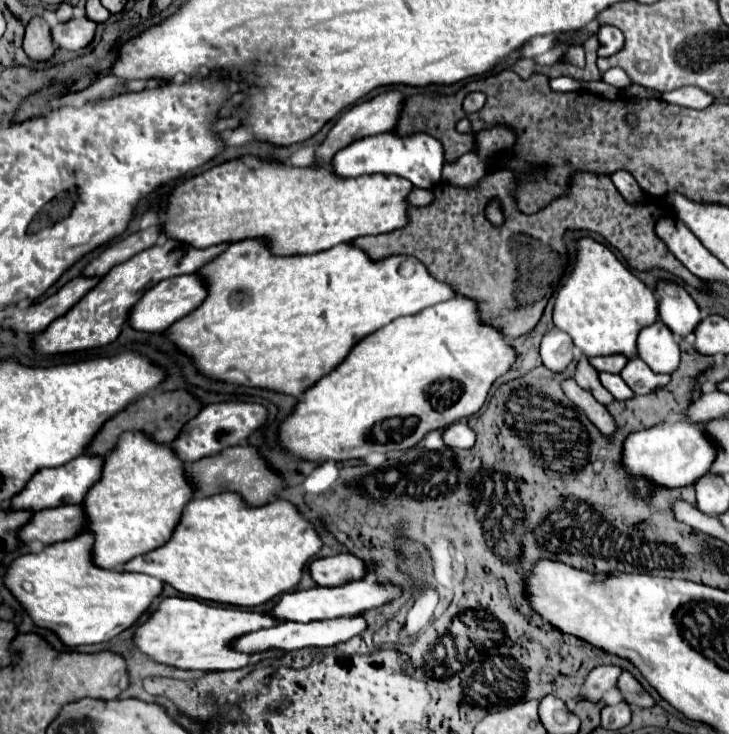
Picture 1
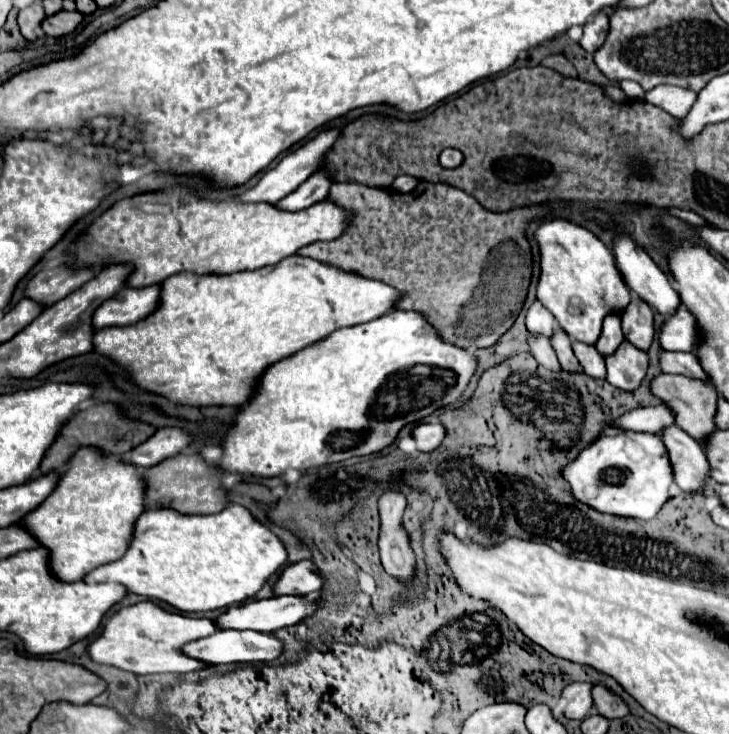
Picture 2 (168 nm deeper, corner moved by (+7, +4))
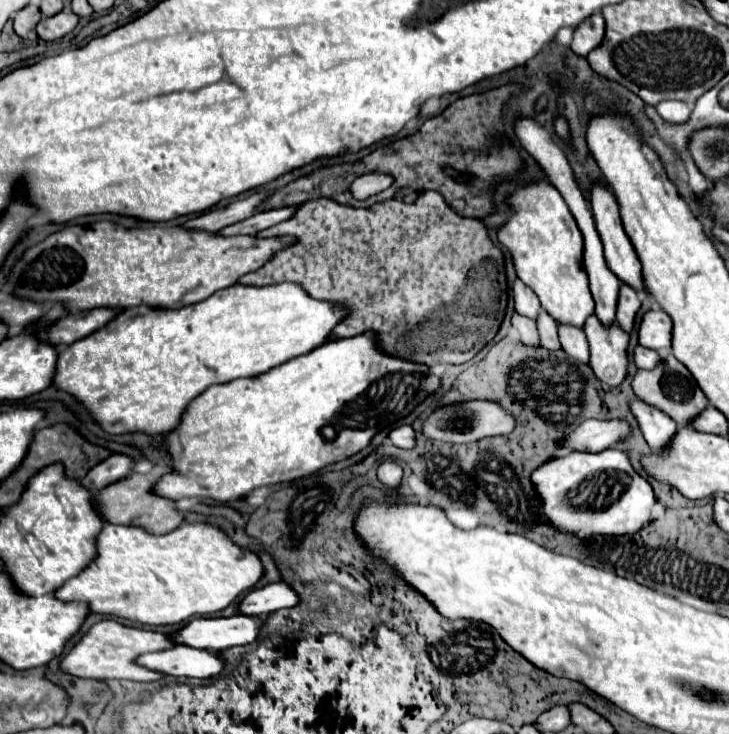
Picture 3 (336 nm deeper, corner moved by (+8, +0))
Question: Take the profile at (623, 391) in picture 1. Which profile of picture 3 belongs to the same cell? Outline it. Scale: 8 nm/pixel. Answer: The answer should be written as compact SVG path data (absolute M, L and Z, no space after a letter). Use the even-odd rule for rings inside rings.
M558 323L558 337L562 349L576 361L588 363L588 341L584 337L584 331L568 325L568 323Z

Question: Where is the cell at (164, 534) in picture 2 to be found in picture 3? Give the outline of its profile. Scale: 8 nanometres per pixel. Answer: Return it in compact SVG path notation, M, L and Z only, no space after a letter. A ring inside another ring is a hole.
M208 523L180 525L166 535L152 537L144 529L124 525L104 525L96 535L96 557L76 577L68 579L54 597L60 601L84 601L90 613L136 621L140 625L176 625L186 623L192 617L202 617L228 607L236 597L250 591L262 577L260 559L234 545L224 531Z

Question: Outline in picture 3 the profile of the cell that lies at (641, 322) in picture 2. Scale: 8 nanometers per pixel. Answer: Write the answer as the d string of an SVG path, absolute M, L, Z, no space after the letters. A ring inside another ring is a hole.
M620 283L620 291L618 291L618 307L616 307L616 321L618 325L630 333L632 327L634 327L634 317L636 317L636 311L640 309L640 299L636 295L636 291L626 285L626 283Z

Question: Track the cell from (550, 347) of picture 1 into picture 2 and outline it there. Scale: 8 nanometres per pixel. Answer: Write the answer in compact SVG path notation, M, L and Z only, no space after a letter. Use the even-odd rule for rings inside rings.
M535 301L531 305L531 309L527 311L527 329L531 335L543 335L547 339L551 339L555 335L555 331L559 329L555 317L539 303Z

